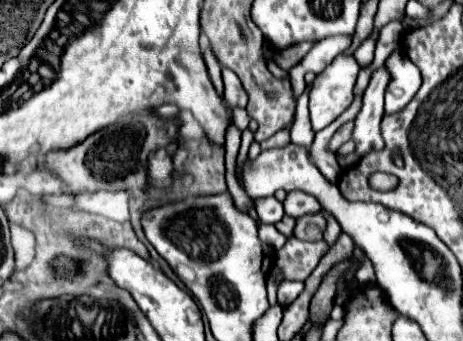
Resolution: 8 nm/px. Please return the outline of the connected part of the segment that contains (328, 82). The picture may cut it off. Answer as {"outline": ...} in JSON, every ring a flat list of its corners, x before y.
{"outline":[[338,54,332,64,316,76,308,106,314,132,332,124,352,104,358,72,360,66,354,56]]}

